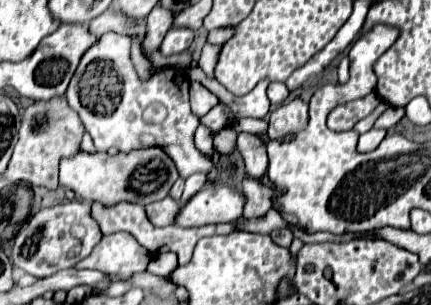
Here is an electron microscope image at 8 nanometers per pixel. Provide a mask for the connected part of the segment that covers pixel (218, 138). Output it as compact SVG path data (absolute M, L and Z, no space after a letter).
M231 126L219 130L219 132L213 136L213 146L215 146L215 150L217 150L221 156L233 154L235 142L237 142L237 132L235 132Z

